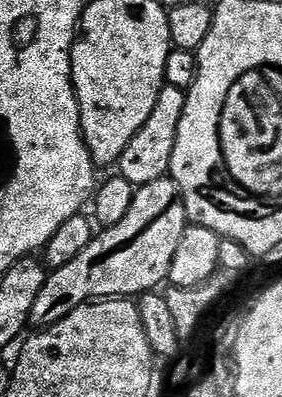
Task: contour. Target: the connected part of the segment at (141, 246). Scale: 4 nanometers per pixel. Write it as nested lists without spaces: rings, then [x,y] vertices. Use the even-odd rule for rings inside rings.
[[[160,177],[155,183],[147,183],[137,189],[135,199],[131,203],[131,211],[123,215],[123,223],[102,228],[94,236],[91,243],[87,243],[84,251],[79,251],[71,263],[52,270],[43,283],[43,291],[39,291],[39,299],[35,299],[35,307],[31,307],[29,325],[34,330],[48,329],[57,325],[71,311],[80,305],[88,305],[94,299],[133,299],[142,293],[156,290],[166,284],[171,271],[171,259],[175,259],[175,251],[179,247],[179,239],[183,239],[187,228],[185,204],[181,192],[172,177]]]

